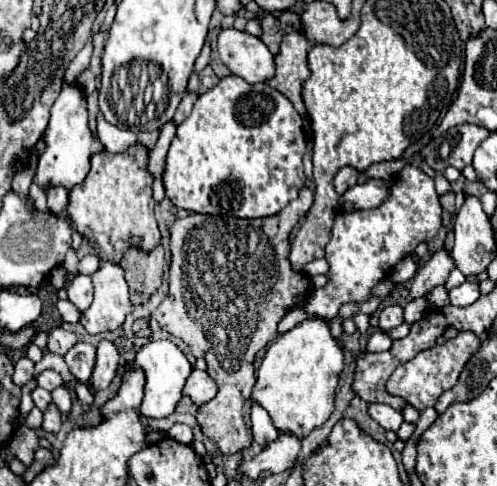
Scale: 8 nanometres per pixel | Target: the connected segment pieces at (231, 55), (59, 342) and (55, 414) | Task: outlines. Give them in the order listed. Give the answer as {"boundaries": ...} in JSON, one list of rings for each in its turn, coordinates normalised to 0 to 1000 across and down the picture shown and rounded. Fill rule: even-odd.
{"boundaries":[[[[447,58],[439,70],[439,111],[467,152],[491,160],[503,173],[535,169],[551,156],[547,107],[523,78],[499,66]]],[[[109,675],[109,679],[97,687],[97,720],[101,720],[105,728],[129,733],[153,704],[157,704],[157,691],[153,691],[149,683],[129,679],[129,675]]],[[[101,831],[101,840],[89,848],[89,868],[85,868],[85,885],[89,889],[105,889],[113,893],[125,877],[125,860],[121,860],[121,844],[113,840],[113,831]]]]}

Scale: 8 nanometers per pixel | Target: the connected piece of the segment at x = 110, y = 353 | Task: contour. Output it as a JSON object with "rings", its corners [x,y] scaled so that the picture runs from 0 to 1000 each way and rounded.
{"rings":[[[205,700],[197,708],[197,724],[193,724],[193,753],[185,765],[185,778],[177,786],[177,798],[185,811],[193,811],[197,802],[217,798],[217,790],[225,786],[225,778],[233,774],[233,761],[241,753],[241,724],[237,716],[221,704],[221,700]]]}

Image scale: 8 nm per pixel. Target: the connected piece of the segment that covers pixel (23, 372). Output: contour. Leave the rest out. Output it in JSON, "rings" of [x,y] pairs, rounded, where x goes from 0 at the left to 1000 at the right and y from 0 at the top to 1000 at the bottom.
{"rings":[[[40,737],[32,749],[28,749],[28,786],[36,790],[36,794],[48,794],[56,782],[64,782],[64,774],[68,774],[68,745],[60,741],[60,737]]]}

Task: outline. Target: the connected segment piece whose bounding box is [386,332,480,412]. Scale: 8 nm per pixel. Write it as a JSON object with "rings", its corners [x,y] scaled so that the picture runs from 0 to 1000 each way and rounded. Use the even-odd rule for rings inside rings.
{"rings":[[[926,683],[918,695],[897,700],[889,712],[861,716],[861,720],[845,724],[841,733],[833,733],[825,745],[801,753],[793,761],[793,770],[781,778],[777,798],[781,798],[781,807],[789,807],[793,815],[809,815],[821,831],[837,835],[849,848],[861,835],[873,835],[881,827],[885,811],[918,790],[934,749],[946,737],[946,728],[958,724],[962,716],[966,716],[966,700],[958,695],[958,687]]]}

